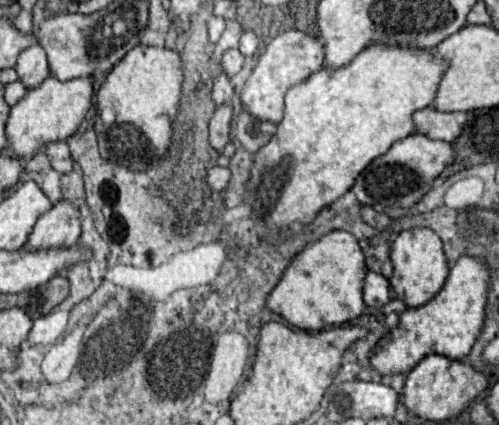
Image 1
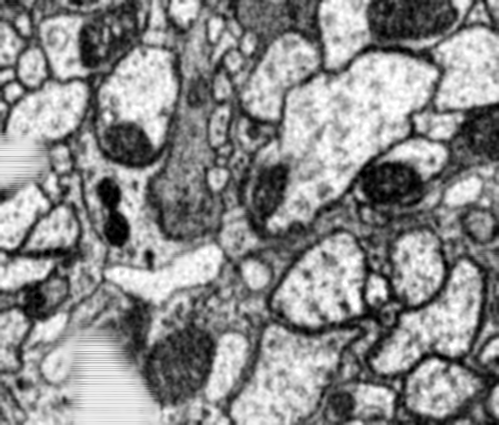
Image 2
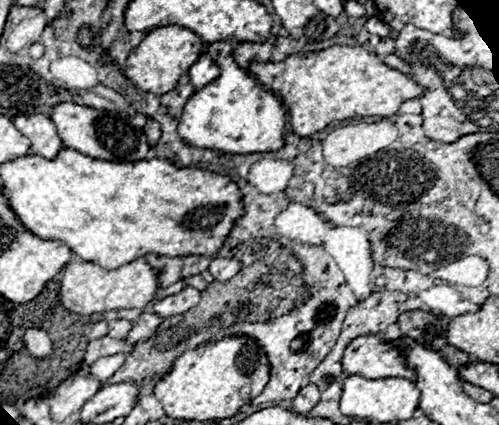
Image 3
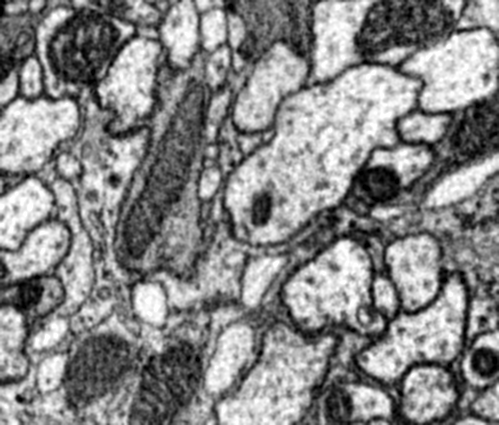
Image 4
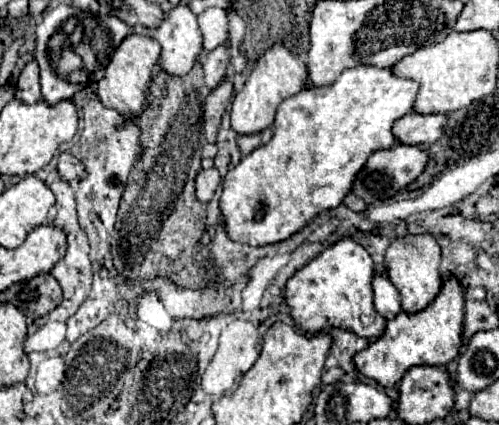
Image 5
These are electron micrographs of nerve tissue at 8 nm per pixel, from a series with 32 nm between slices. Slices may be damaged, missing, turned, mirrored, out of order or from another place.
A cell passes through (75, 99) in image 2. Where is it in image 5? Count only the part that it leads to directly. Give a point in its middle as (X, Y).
(23, 140)

